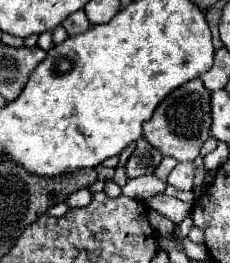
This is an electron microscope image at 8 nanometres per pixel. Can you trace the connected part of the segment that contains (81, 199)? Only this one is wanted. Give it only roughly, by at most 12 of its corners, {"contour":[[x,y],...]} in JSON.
{"contour":[[89,189],[73,193],[65,203],[85,207],[91,201]]}

